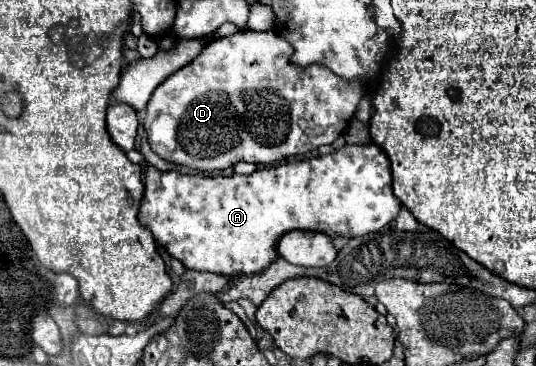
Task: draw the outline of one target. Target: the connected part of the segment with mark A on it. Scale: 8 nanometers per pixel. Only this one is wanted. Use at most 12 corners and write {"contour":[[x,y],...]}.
{"contour":[[378,144],[250,176],[146,172],[140,222],[190,270],[254,274],[290,230],[400,212]]}

